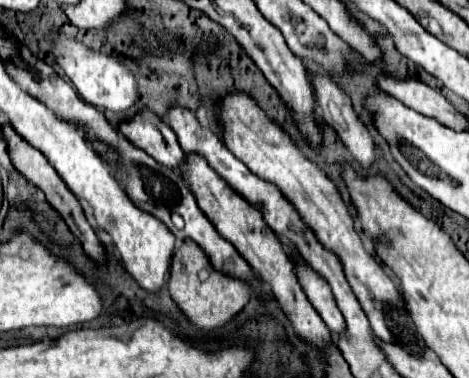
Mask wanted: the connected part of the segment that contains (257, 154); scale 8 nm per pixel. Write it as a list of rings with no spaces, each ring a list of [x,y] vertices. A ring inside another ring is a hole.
[[[227,92],[221,100],[215,120],[223,132],[227,148],[259,178],[273,182],[279,186],[279,190],[291,200],[291,204],[299,210],[303,220],[309,224],[309,228],[315,232],[319,242],[333,250],[345,268],[345,276],[349,280],[349,286],[353,288],[357,300],[363,306],[363,312],[367,314],[371,328],[377,338],[383,342],[395,342],[393,334],[389,332],[389,326],[385,324],[385,302],[391,302],[397,306],[397,318],[405,320],[401,312],[401,296],[393,280],[383,272],[381,264],[371,256],[355,230],[353,218],[347,210],[347,204],[343,202],[335,182],[327,178],[327,174],[309,158],[303,156],[303,152],[295,146],[295,142],[289,138],[289,134],[283,132],[281,126],[277,126],[267,114],[259,108],[259,104],[247,94],[247,92]]]

